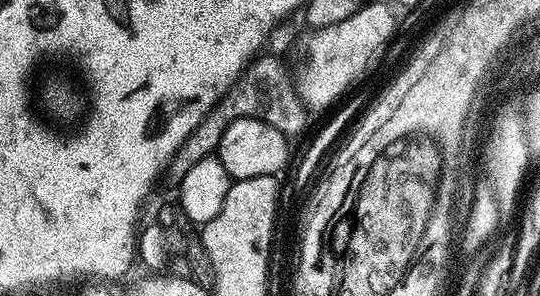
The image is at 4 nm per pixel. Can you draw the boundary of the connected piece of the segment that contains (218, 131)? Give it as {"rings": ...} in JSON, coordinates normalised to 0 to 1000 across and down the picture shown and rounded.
{"rings":[[[485,179],[457,223],[456,236],[443,253],[437,277],[411,318],[396,361],[376,395],[367,422],[330,493],[330,510],[313,537],[306,561],[304,591],[317,605],[322,625],[337,615],[348,588],[348,571],[359,568],[378,530],[402,514],[407,476],[415,463],[415,436],[430,422],[439,402],[480,402],[511,436],[531,463],[552,456],[559,426],[567,416],[569,365],[544,301],[539,250],[507,186]]]}

